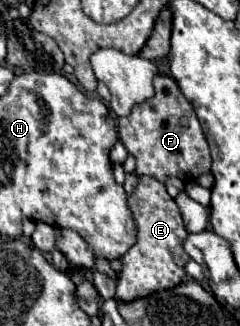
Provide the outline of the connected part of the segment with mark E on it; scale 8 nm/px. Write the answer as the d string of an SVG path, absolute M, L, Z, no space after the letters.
M140 178L138 188L128 196L128 204L130 204L130 210L134 212L134 218L136 218L136 224L138 224L138 242L122 256L124 268L118 274L118 288L116 288L116 300L122 300L122 302L132 302L132 300L144 298L144 296L148 296L152 292L168 290L172 286L178 286L180 282L187 279L184 267L190 260L183 248L184 238L188 236L188 232L184 228L180 210L178 210L176 202L174 202L174 198L166 192L166 186L160 180L156 180L156 178Z

